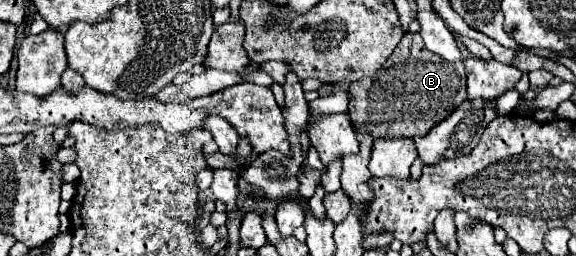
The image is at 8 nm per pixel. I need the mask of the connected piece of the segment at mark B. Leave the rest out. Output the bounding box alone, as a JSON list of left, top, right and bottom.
[348,32,466,138]

